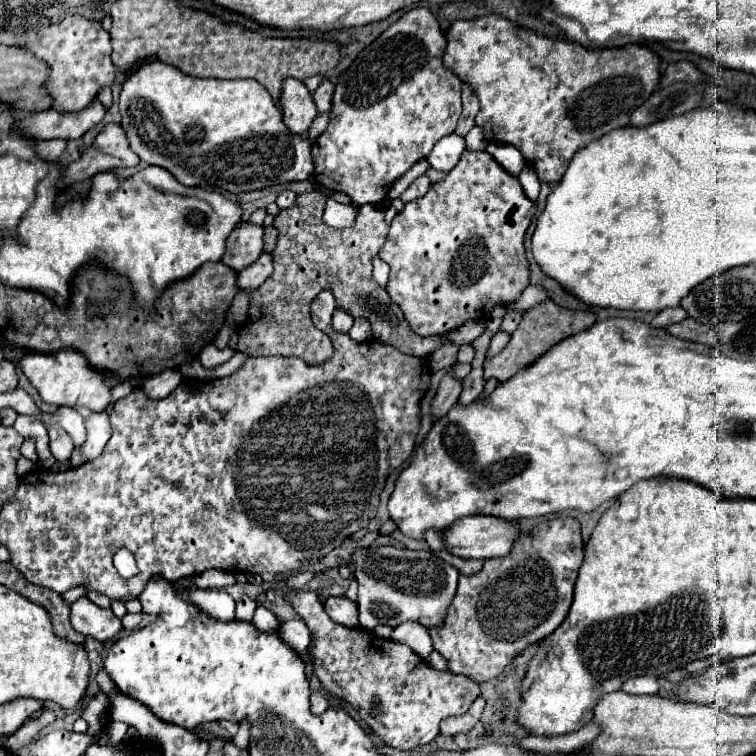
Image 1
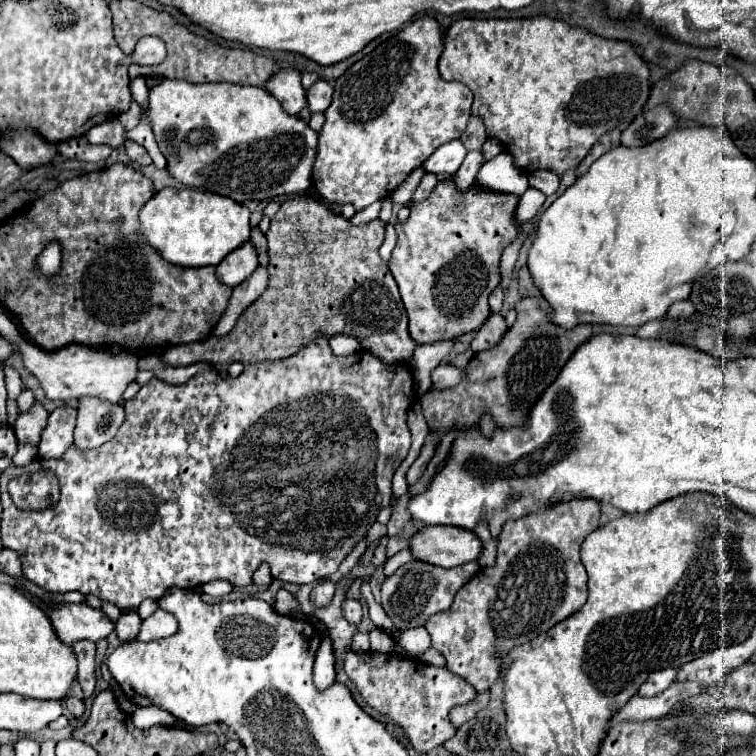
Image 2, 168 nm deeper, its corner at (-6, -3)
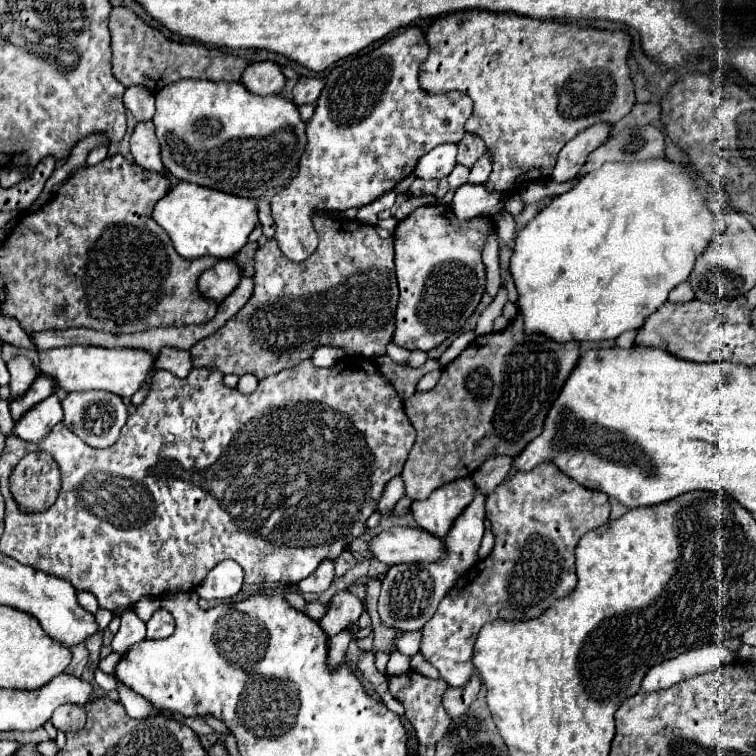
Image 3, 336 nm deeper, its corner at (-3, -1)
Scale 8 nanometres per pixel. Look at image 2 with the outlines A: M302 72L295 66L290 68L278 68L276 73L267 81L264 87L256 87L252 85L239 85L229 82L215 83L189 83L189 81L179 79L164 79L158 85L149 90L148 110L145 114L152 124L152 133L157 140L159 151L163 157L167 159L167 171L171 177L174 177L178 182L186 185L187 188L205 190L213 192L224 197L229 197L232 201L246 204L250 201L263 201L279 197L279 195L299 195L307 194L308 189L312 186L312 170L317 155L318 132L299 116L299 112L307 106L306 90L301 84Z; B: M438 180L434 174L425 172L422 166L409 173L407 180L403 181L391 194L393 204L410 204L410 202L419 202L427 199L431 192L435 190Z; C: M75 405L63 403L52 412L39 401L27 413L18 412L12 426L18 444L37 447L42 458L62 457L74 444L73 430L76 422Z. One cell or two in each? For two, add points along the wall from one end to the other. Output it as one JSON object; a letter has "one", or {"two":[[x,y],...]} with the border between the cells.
{"A":{"two":[[263,88],[272,94],[285,111],[298,116]]},"B":{"two":[[426,172],[412,193],[412,201]]},"C":{"two":[[50,412],[40,432],[36,446]]}}

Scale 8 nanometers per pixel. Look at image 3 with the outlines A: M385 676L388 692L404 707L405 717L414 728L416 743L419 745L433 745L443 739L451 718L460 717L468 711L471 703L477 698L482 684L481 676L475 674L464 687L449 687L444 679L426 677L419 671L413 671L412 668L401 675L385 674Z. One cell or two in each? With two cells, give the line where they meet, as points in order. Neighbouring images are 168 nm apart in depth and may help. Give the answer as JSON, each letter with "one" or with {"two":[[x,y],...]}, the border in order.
{"A":{"two":[[449,687],[443,693],[441,704],[450,718]]}}

